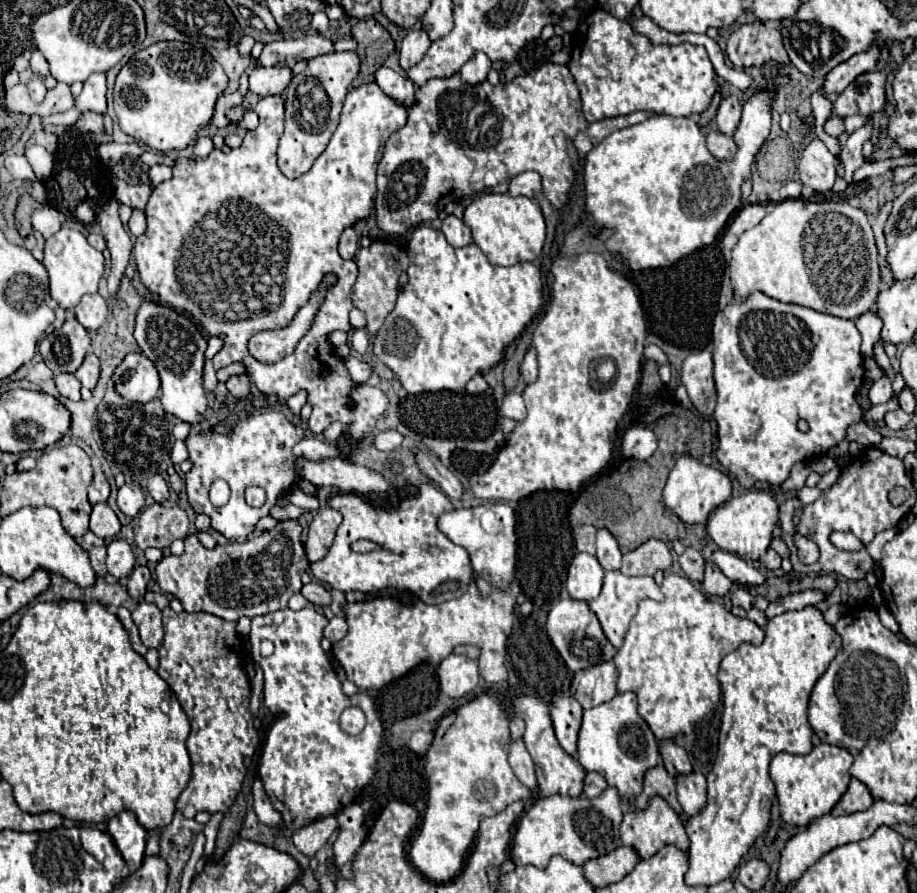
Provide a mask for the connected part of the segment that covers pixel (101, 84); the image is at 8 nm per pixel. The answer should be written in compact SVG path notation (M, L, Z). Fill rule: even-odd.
M95 72L85 80L85 86L83 86L81 94L77 96L77 104L75 106L79 110L91 110L91 112L105 114L105 110L107 110L105 94L107 94L105 74L103 72Z

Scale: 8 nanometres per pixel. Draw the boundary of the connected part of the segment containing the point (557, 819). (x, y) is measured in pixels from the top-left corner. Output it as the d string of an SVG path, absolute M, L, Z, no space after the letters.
M607 788L597 798L569 798L569 796L543 796L535 800L535 804L525 810L523 818L519 818L513 846L511 846L511 860L515 866L537 866L545 868L549 858L561 854L569 858L569 862L585 864L591 858L605 856L613 852L619 840L619 826L621 826L621 798L617 788Z

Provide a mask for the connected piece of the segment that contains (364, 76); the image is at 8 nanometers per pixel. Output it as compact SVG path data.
M363 18L351 28L353 38L359 42L357 54L361 58L361 72L353 86L361 86L375 80L375 70L395 50L391 34L373 18Z

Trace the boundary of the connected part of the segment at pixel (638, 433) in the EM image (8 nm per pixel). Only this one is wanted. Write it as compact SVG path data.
M645 426L629 428L621 438L621 453L624 459L647 460L657 450L657 438L653 430Z

